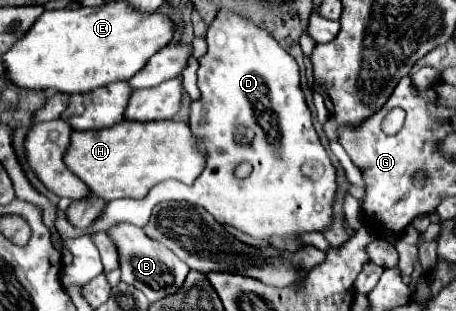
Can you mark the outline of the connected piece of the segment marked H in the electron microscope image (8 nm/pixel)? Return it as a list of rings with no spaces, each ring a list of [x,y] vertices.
[[[120,121],[110,129],[72,131],[70,145],[64,153],[64,165],[80,177],[88,189],[106,203],[122,197],[142,199],[154,185],[176,179],[192,183],[204,169],[206,159],[192,147],[190,129],[186,123],[168,121]]]

